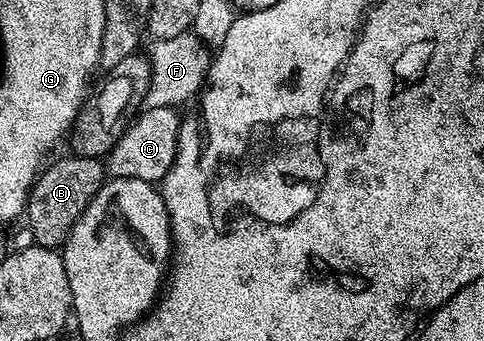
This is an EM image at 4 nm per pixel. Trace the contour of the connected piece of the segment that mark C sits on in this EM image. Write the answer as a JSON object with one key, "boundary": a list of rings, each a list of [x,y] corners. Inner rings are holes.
{"boundary":[[[146,107],[137,121],[126,127],[124,134],[115,142],[107,157],[110,177],[139,179],[156,185],[165,177],[177,158],[177,139],[183,131],[183,123],[177,117],[178,109]]]}

